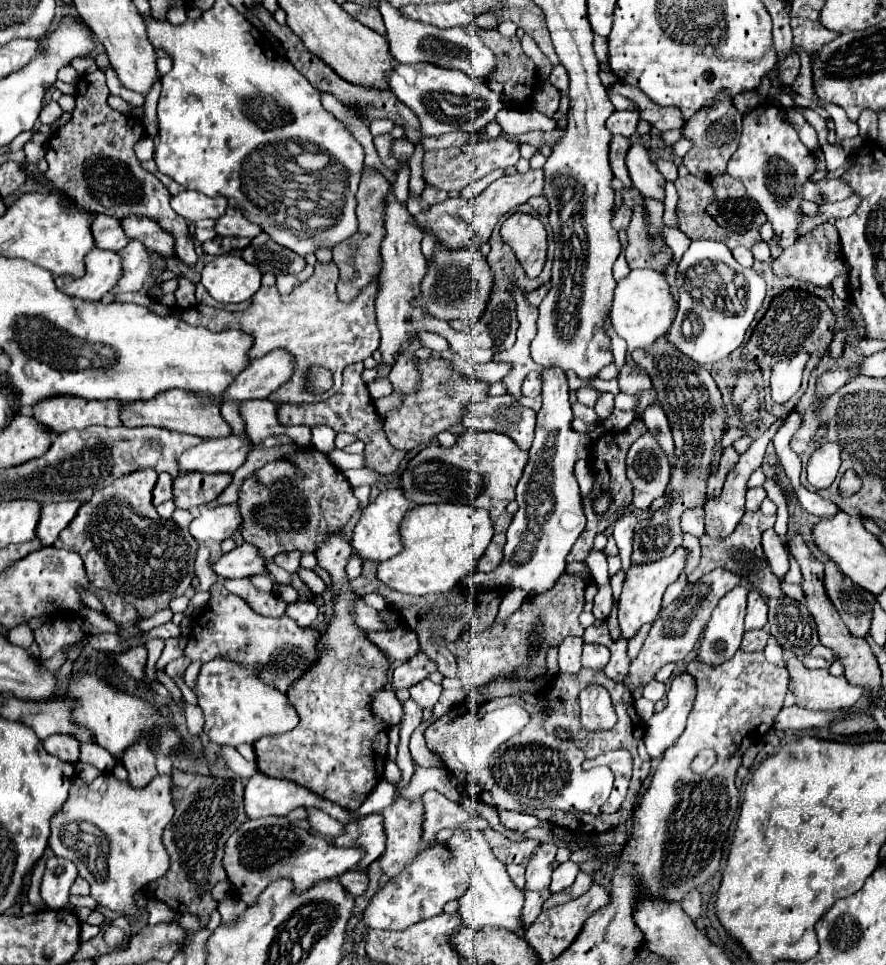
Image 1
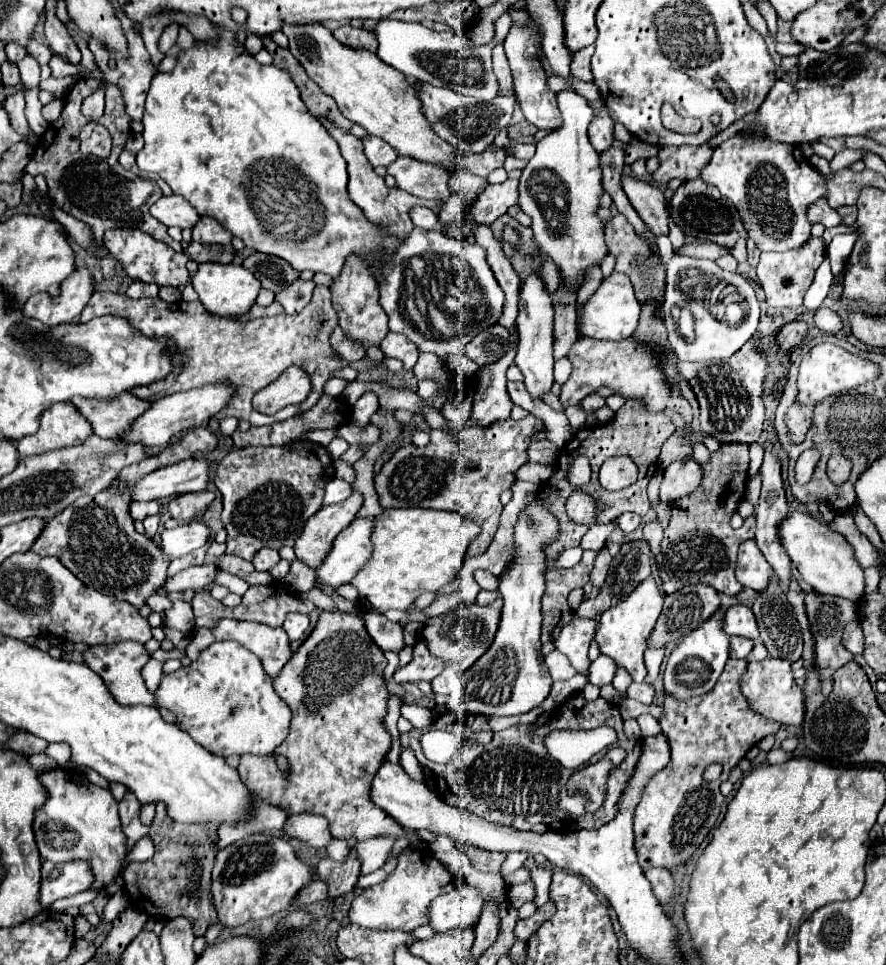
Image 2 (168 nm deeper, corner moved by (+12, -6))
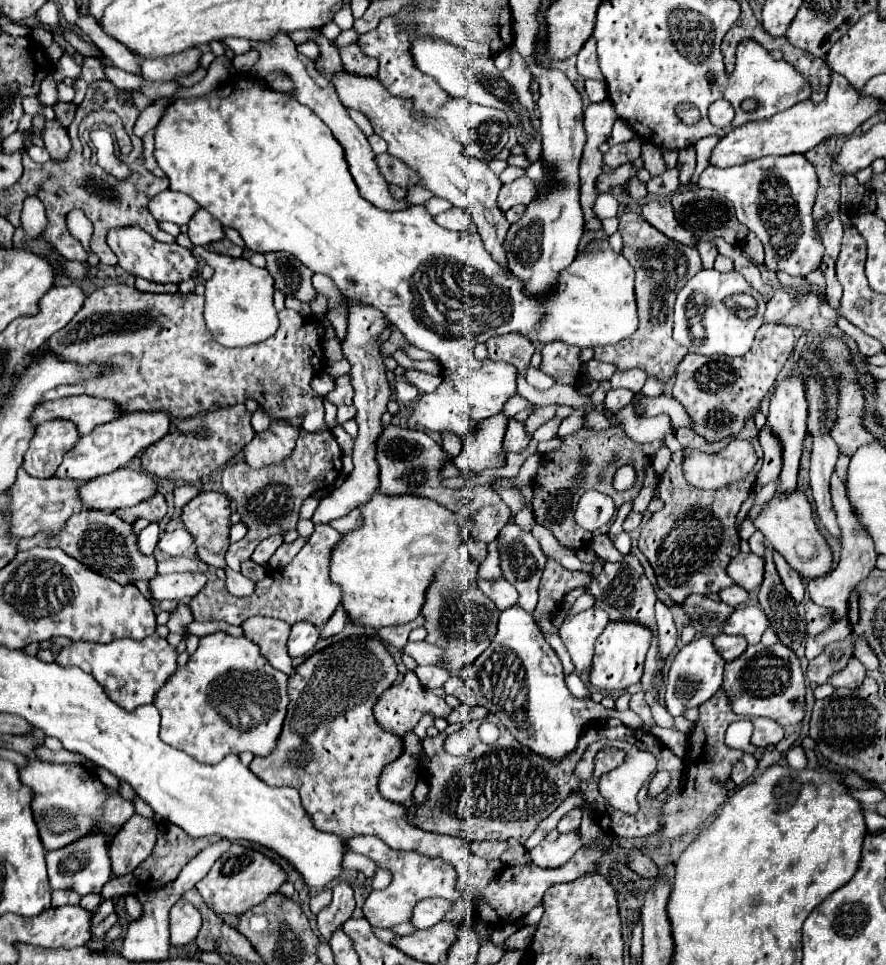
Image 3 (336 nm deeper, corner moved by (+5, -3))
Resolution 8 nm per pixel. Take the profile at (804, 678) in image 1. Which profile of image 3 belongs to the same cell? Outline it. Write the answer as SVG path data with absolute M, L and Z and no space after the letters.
M781 642L763 650L763 644L749 646L737 660L725 666L723 690L729 692L733 712L743 716L767 716L777 720L781 726L799 724L805 718L805 678L799 666L799 658L793 650Z

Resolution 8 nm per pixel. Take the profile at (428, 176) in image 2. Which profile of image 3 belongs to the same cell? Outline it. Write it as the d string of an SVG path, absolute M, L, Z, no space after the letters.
M379 154L377 164L379 164L381 174L385 176L385 180L389 184L397 184L397 186L403 186L403 188L419 186L417 172L413 168L409 168L405 162L393 158L391 154Z

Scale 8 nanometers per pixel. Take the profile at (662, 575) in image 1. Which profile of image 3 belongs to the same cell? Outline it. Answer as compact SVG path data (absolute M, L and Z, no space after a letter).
M631 620L623 622L609 622L601 636L595 642L595 656L591 666L591 684L605 688L605 690L623 690L635 682L641 682L643 676L643 662L649 652L653 630Z

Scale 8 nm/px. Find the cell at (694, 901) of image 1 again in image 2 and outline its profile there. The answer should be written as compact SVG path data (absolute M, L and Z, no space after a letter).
M650 869L650 871L646 871L644 875L646 875L646 879L650 881L656 899L666 905L666 903L672 899L672 895L674 895L672 875L670 875L666 869Z

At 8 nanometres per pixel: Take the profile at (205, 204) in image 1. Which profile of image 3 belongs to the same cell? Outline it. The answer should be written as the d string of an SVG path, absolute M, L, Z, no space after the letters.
M165 190L149 202L149 210L159 222L173 222L177 226L185 226L199 210L199 204L187 194Z

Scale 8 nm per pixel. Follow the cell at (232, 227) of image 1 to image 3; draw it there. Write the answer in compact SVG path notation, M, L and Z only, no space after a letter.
M199 210L191 220L189 220L189 238L195 246L207 246L215 240L221 240L225 236L223 226L209 216L209 212Z

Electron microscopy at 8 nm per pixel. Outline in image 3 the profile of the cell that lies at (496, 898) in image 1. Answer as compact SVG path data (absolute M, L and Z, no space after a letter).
M427 898L421 900L415 908L413 908L413 920L411 924L417 928L431 928L433 924L445 920L447 912L451 912L453 902L445 900L445 898Z

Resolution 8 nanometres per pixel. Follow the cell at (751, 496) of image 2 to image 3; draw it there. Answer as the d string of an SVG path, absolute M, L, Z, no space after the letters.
M767 426L759 432L759 442L761 442L761 448L765 452L765 460L763 460L763 466L759 470L757 480L761 486L765 486L765 484L777 480L777 476L781 472L781 448L779 448L777 440L773 440L773 434L769 432Z

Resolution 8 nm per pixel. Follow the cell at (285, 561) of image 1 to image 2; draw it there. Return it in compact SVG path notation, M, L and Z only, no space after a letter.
M266 547L266 549L262 549L262 551L258 551L258 553L254 555L252 565L254 565L258 571L268 571L268 569L270 569L270 567L274 567L278 561L280 561L278 551L276 551L276 549Z

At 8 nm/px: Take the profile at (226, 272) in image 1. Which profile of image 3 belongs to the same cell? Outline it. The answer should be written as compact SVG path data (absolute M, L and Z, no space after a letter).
M201 246L193 248L193 254L209 264L215 274L205 282L205 322L213 338L227 346L239 348L259 344L275 334L279 320L273 306L273 278L265 268L253 266L245 258L231 258L217 252L209 252Z

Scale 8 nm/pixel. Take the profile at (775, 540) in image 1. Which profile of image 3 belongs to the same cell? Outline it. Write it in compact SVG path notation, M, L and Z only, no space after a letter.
M741 552L737 554L737 558L731 560L727 572L735 580L735 584L745 588L747 592L753 592L761 586L763 572L765 572L765 560L753 552L747 552L747 554Z

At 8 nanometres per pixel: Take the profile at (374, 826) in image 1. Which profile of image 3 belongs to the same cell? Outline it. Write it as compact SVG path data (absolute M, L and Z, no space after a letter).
M339 882L339 884L335 884L331 904L317 914L319 932L321 932L325 938L331 938L333 930L341 928L341 926L345 924L345 920L351 918L353 908L355 908L353 886L351 886L349 882Z

